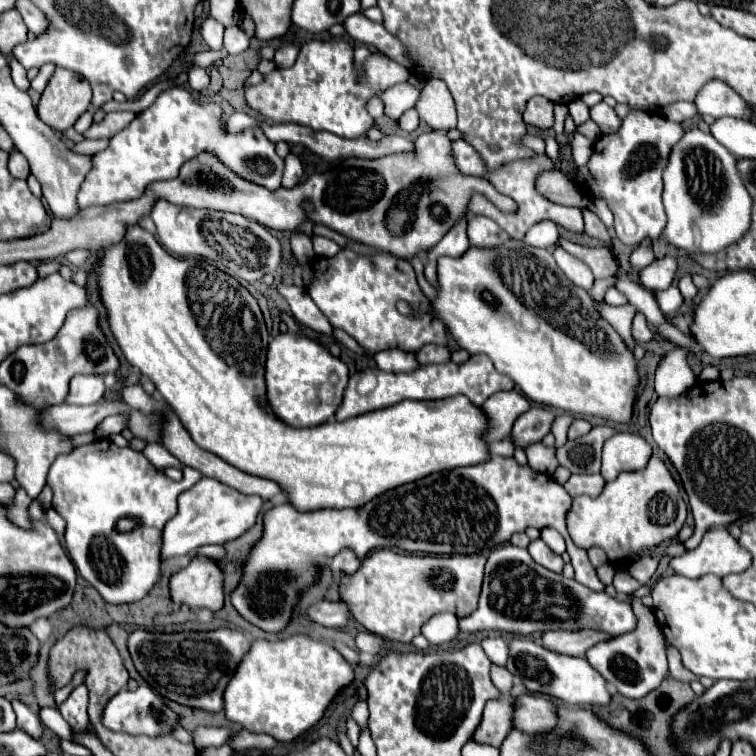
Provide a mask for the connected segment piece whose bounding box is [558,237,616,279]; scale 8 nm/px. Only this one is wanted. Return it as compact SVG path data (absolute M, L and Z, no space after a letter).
M558 237L558 247L566 249L570 255L582 259L584 263L590 265L592 273L596 279L604 279L604 277L610 277L616 273L616 265L612 261L612 255L610 255L610 249L598 245L598 247L584 247L584 245L578 245L578 243L572 243L564 237Z

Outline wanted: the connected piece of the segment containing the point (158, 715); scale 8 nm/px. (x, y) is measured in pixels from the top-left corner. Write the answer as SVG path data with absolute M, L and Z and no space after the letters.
M142 685L136 691L122 689L120 693L116 693L102 711L102 725L110 731L124 731L130 735L156 737L160 733L170 735L170 731L178 725L178 715L170 707L166 707L162 699L148 685Z

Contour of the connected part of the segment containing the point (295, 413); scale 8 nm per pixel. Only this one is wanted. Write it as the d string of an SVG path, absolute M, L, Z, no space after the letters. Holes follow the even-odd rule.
M280 333L272 339L266 359L266 397L272 411L288 425L314 427L330 421L344 397L348 367L322 343L302 333ZM336 375L336 383L332 383Z

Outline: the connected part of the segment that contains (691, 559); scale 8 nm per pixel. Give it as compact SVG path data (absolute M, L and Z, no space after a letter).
M712 527L706 531L700 545L670 561L676 575L688 579L700 579L704 575L726 577L730 573L742 573L750 567L752 557L738 545L726 527Z

